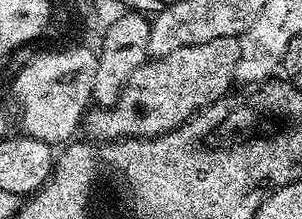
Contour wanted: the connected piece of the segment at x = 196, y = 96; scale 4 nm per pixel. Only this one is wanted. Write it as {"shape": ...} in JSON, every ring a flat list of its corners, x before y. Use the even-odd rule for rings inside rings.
{"shape":[[218,37,218,39,213,39,213,41,208,41,208,43,202,43,199,46,186,46,172,53,164,56,146,61,142,66,134,71,127,79,126,86,123,87,122,93,119,95,119,99,116,102,115,107,108,108,97,108,91,110,85,116,84,129,85,132,88,131,89,138,99,142,112,142,116,139,122,138,152,138,158,135,164,135,166,132,174,131,181,124,188,122,195,114,202,111,205,107,208,107,212,103,216,103,217,100,224,98,226,94,231,90,231,86,235,84,236,69,238,63,238,57,241,55,240,41,238,37]]}

